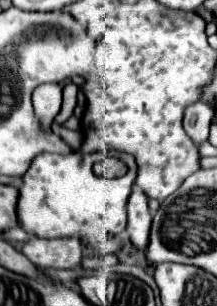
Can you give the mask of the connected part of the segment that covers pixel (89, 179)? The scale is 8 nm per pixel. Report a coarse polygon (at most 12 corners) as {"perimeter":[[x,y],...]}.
{"perimeter":[[39,154],[19,226],[79,238],[87,255],[127,224],[137,176],[101,178],[93,154]]}

